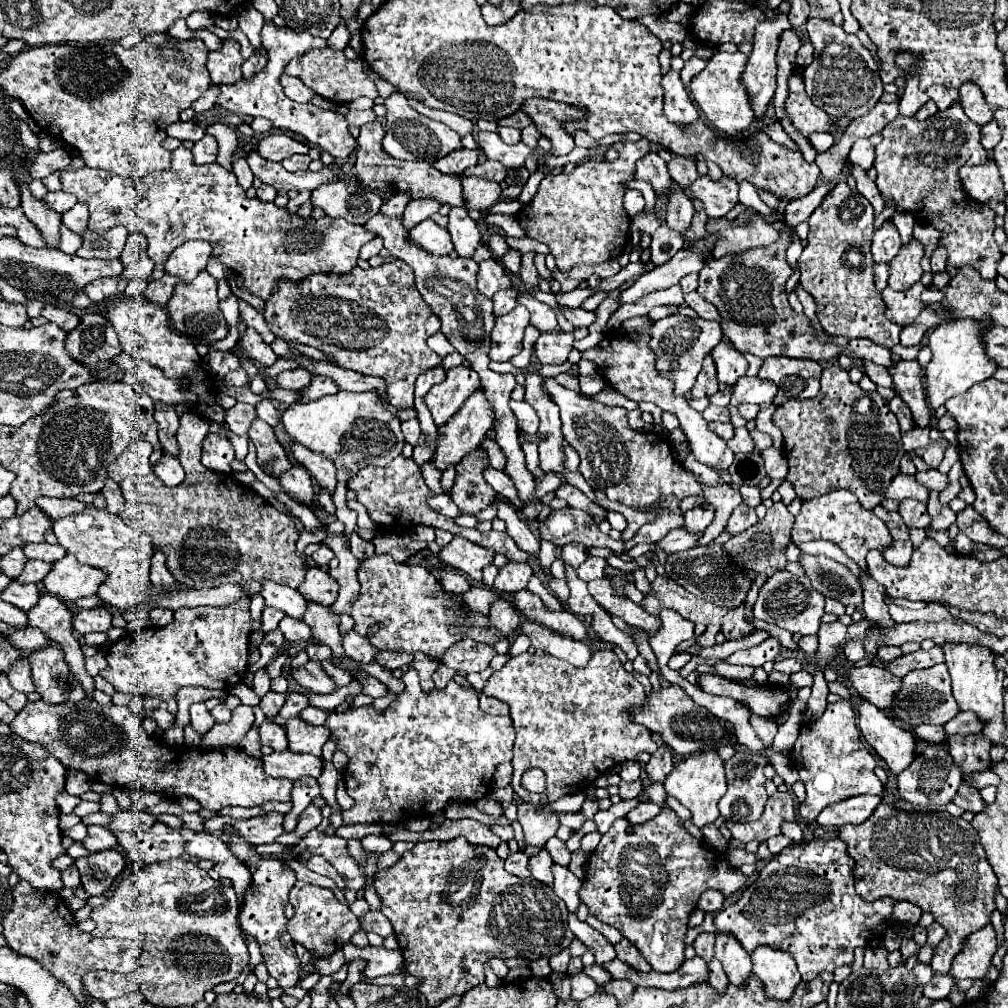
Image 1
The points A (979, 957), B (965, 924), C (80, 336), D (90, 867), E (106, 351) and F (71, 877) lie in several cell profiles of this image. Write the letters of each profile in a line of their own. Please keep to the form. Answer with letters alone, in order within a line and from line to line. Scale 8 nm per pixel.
A
B
C E
D
F

